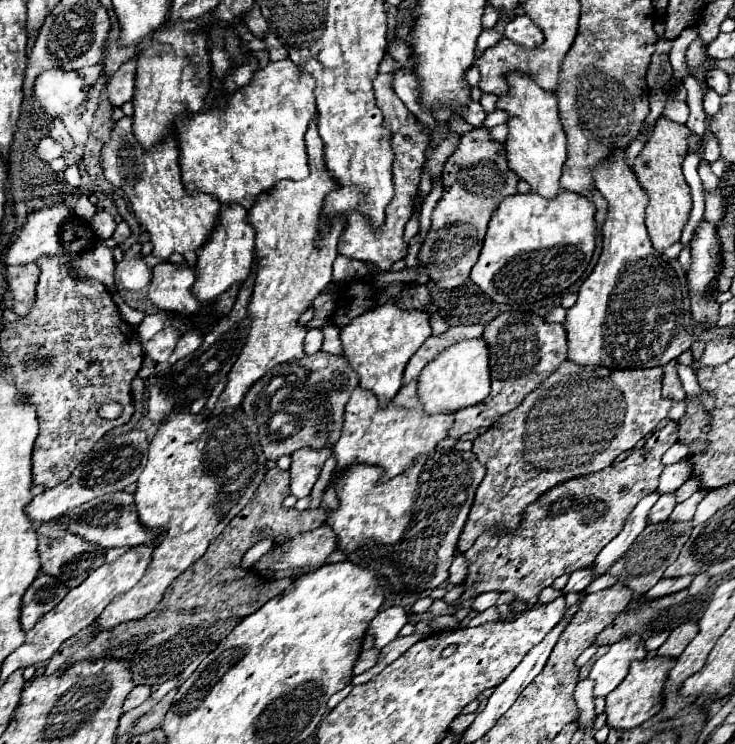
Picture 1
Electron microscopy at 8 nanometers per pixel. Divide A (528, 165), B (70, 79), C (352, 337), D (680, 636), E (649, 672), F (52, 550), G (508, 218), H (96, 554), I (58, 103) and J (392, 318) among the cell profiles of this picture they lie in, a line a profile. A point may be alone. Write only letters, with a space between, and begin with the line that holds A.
A
B I
C J
D
E
F H
G

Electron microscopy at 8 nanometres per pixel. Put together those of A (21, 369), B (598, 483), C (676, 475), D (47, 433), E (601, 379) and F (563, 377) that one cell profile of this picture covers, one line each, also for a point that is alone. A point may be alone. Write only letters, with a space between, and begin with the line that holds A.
A D
B
C
E F

